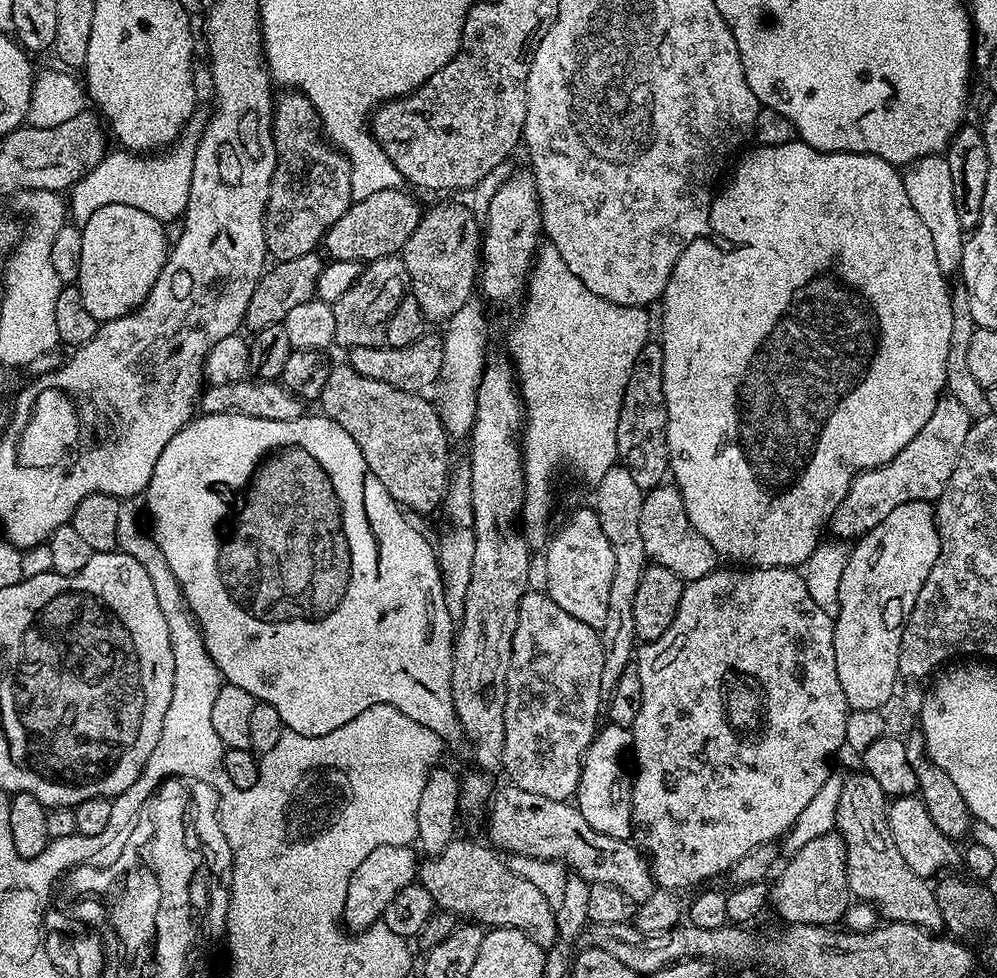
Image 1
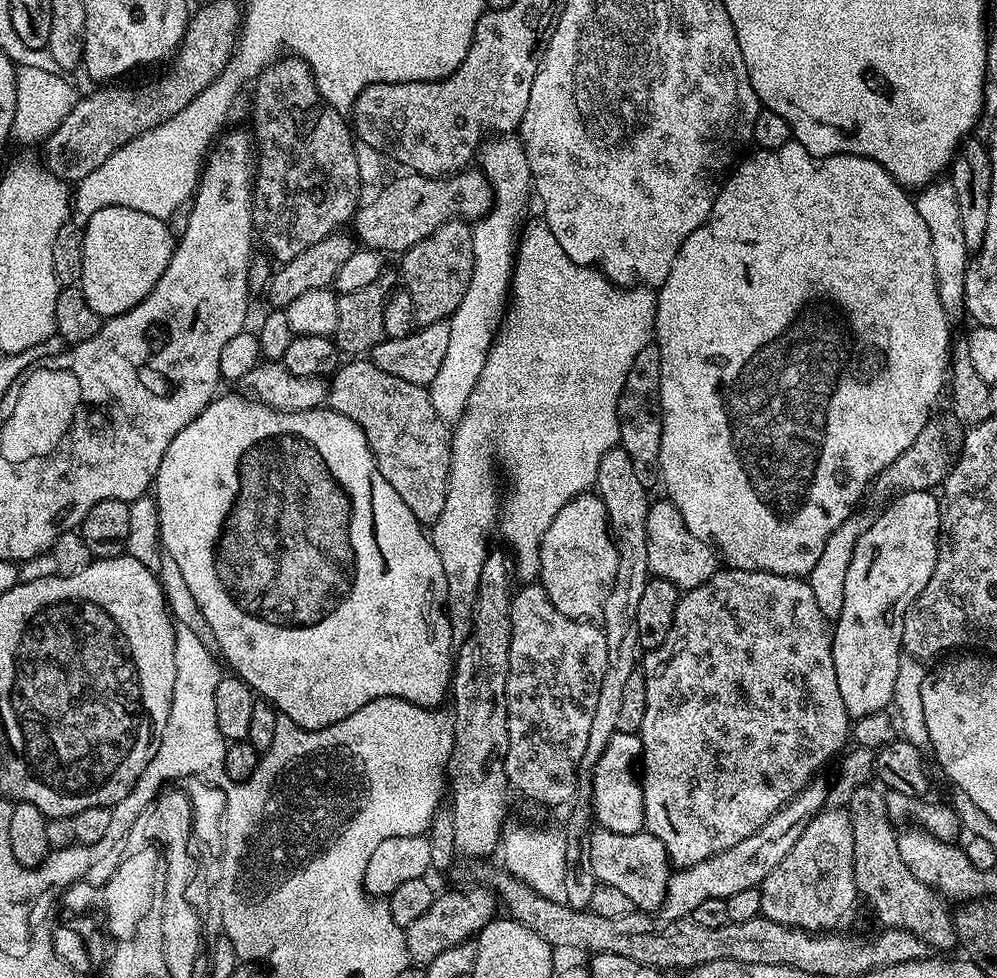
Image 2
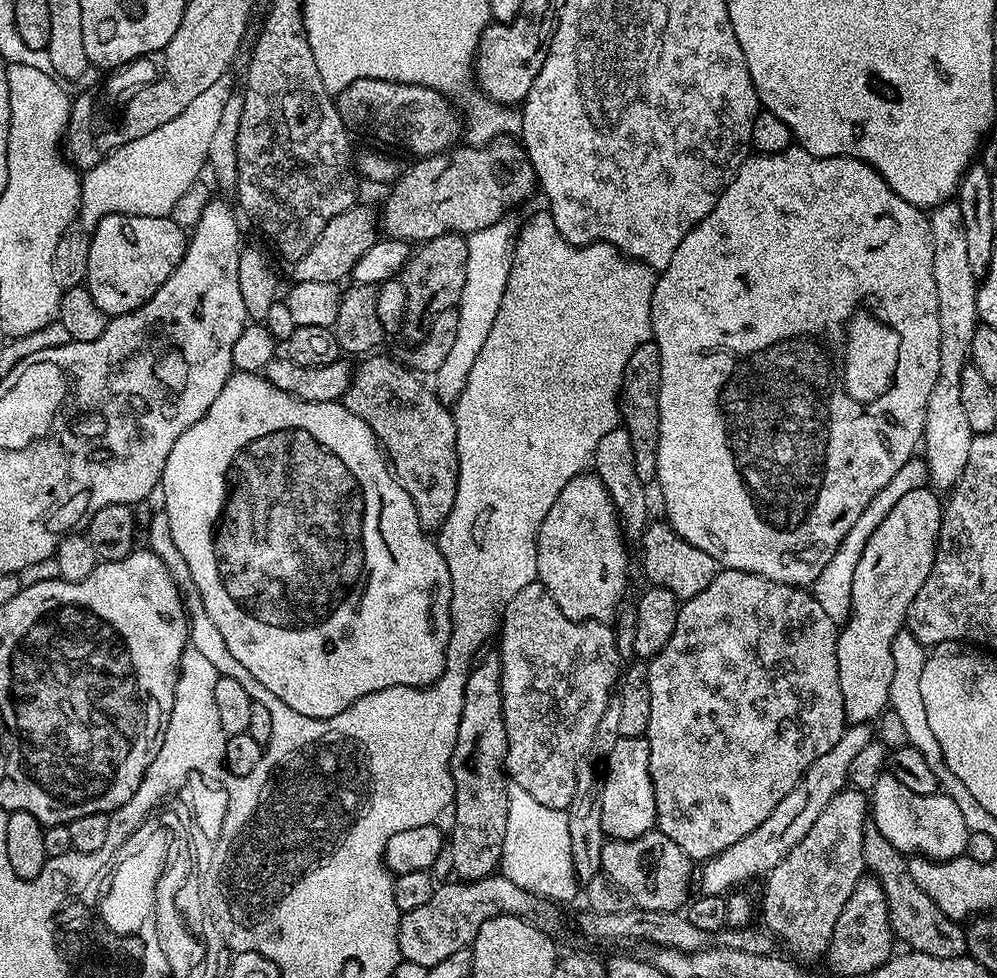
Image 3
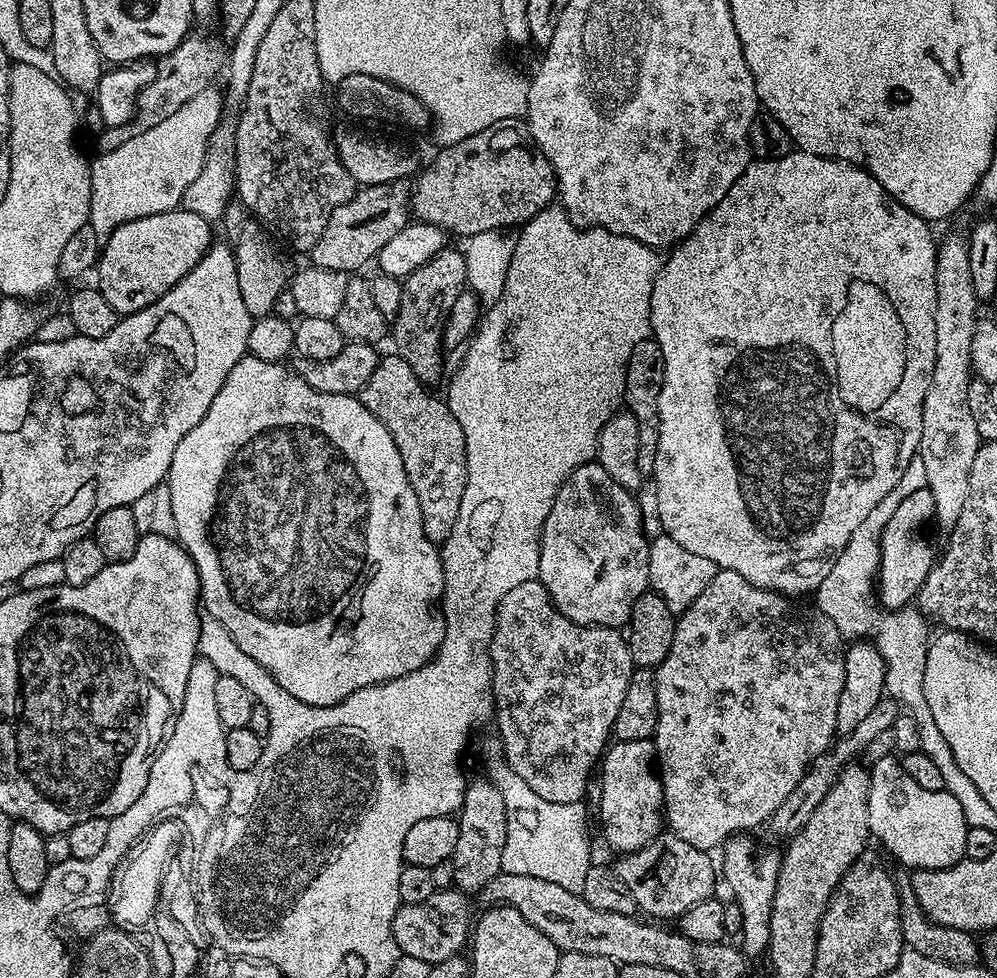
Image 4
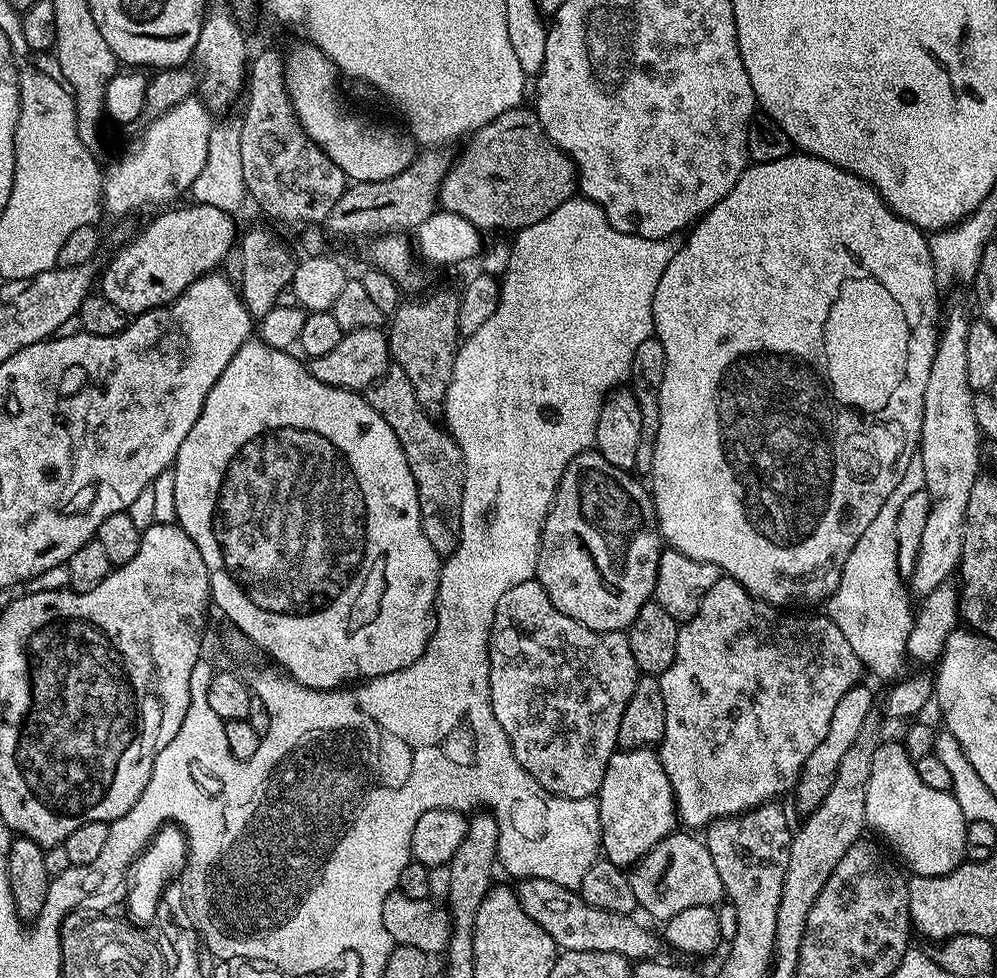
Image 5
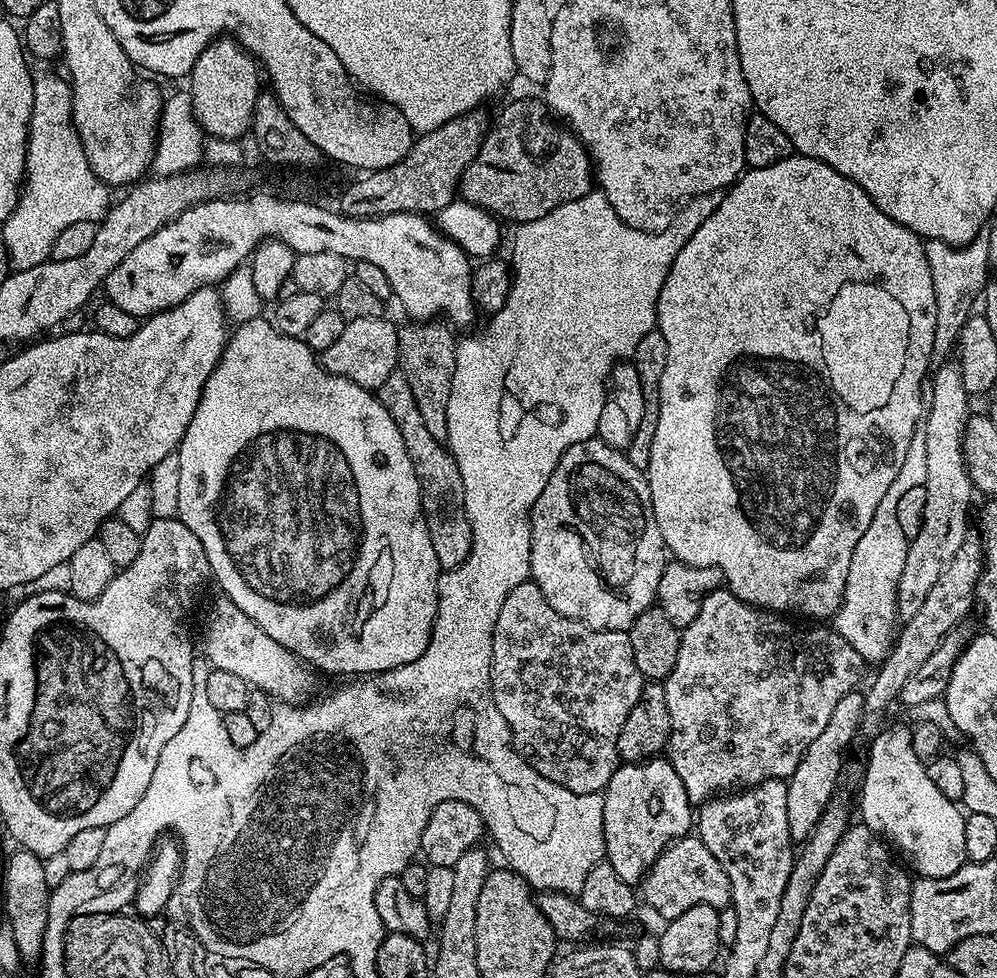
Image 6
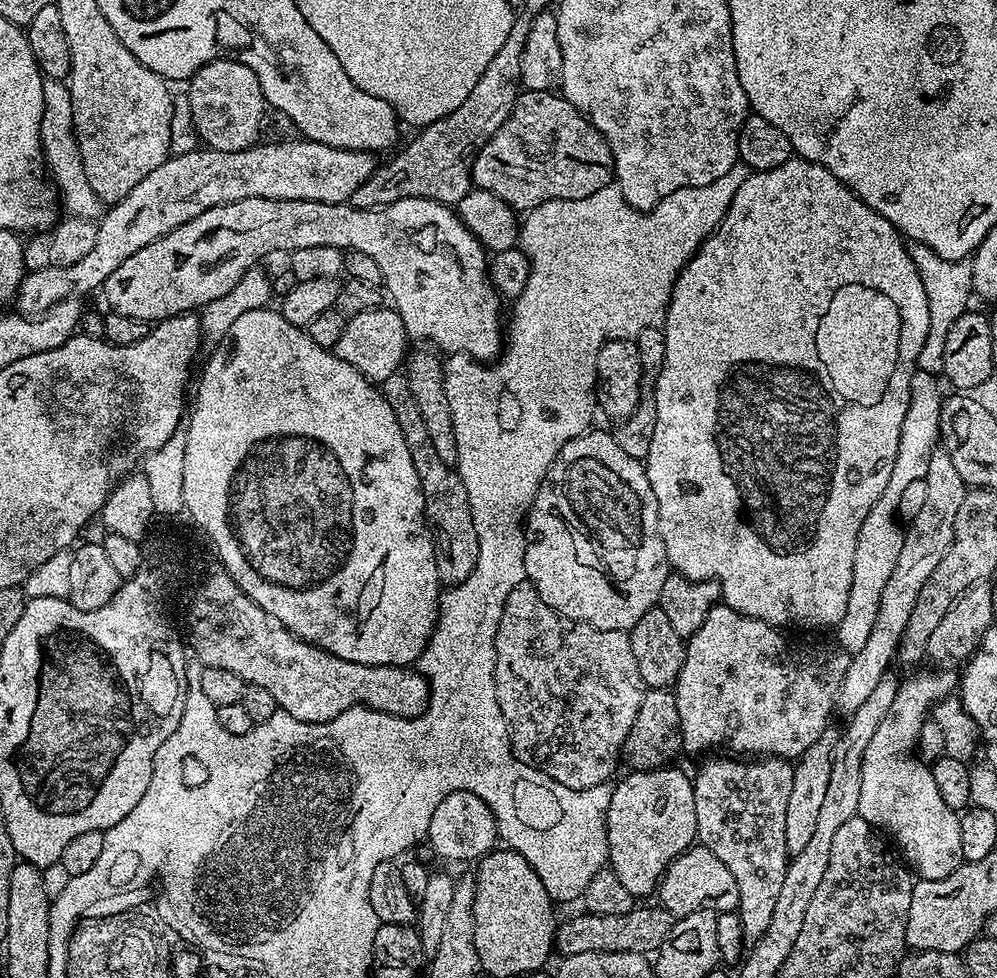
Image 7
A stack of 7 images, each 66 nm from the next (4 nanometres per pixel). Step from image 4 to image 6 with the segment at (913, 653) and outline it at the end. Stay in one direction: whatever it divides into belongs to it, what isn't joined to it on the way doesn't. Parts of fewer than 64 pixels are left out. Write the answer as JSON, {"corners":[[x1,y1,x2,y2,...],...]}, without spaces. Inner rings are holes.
{"corners":[[917,434,910,442,910,450,906,450,902,470,894,474,890,490,886,490,882,502,878,502,878,510,874,510,874,519,870,521,870,526,866,526,866,534,862,534,862,538,858,538,858,546,854,546,850,574,846,574,844,600,834,617,836,632,842,634,842,638,846,638,846,642,850,642,850,646,854,646,854,650,858,650,858,654,862,654,868,662,879,661,891,649,894,629,898,624,898,578,902,578,902,566,906,566,910,543,910,537,902,534,902,526,898,523,898,498,904,497,906,490,914,486,924,486,925,482,926,438]]}

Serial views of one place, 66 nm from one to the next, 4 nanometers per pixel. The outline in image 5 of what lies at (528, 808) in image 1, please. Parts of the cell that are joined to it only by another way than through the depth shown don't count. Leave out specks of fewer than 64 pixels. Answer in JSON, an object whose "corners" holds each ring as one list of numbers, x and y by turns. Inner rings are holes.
{"corners":[[688,830,672,832,631,869,628,881,637,905,645,908,659,922,667,922,674,914,690,910,690,906,710,908,725,899,722,874,718,874,714,867,714,858,710,858,707,843,696,836,699,835]]}

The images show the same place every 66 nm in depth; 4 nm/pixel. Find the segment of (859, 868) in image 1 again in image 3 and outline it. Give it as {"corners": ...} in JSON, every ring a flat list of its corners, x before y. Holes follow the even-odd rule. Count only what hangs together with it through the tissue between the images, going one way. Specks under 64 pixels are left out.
{"corners":[[874,826,867,827,864,831,863,860,865,869,879,881,887,896,892,934,899,943,901,940,913,952,930,954,943,960,958,958,967,953,965,929,957,921,942,914,942,910,938,910,938,906,930,902,929,896,918,890,914,878,910,878,905,853,891,846]]}

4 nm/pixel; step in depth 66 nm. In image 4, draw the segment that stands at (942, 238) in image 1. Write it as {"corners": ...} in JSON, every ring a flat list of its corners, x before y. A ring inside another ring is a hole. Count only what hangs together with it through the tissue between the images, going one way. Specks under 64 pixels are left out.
{"corners":[[963,235,948,236,939,241,936,250,936,309,934,310,934,374,926,390,922,410,922,438,918,454,926,466,926,482,934,494,935,523,951,530,968,507,970,466,974,454,981,446,978,426,970,415,966,394,974,379,970,350,974,339,974,326,978,319,978,301,974,282,970,282,968,242]]}

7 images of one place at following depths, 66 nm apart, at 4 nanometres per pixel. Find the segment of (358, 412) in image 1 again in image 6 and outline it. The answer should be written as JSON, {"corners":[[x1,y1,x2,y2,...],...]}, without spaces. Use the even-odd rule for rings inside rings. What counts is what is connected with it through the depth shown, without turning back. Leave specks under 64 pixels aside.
{"corners":[[399,370,392,372,386,382,378,390,382,406,390,410,390,418,394,418,394,426,398,426,398,434,402,434,402,442,406,442,406,454,410,454,410,462,414,466,414,474,420,483,420,511,430,530,430,542,434,542,434,554,438,554,441,569,457,568,472,549,472,531,470,518,466,514,466,498,462,486,462,474,458,470,458,462,447,447,430,434,422,414,418,411,418,402,414,402,414,393,410,390,410,382]]}

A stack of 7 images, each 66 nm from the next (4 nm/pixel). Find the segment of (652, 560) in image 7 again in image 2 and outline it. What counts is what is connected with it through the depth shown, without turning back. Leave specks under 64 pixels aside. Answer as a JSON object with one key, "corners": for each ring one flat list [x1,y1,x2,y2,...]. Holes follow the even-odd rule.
{"corners":[[582,492,554,514,554,522,540,538,538,583,562,614,596,622,603,617,606,598,614,586,614,570,618,570,618,554,608,531,606,506,599,495]]}

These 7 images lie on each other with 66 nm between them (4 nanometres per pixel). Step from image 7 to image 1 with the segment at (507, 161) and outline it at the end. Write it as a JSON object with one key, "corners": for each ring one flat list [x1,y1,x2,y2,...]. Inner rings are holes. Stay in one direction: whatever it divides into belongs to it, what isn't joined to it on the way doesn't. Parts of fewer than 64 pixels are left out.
{"corners":[[403,187,379,190,361,200,353,199,342,218,330,226,322,241,322,248,332,260,367,262,383,256,403,253,410,234,418,226,422,207],[325,248,325,249,324,249],[328,252,329,253,328,253]]}

